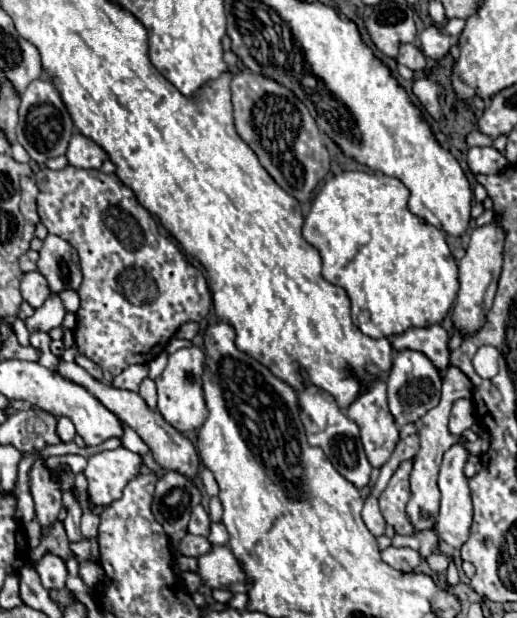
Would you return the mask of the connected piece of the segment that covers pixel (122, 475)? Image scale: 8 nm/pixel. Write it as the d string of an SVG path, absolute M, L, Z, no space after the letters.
M110 450L88 458L84 470L88 478L88 496L94 506L110 504L122 496L124 486L140 474L140 470L120 470L120 460L110 460Z

